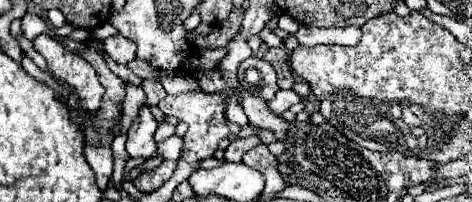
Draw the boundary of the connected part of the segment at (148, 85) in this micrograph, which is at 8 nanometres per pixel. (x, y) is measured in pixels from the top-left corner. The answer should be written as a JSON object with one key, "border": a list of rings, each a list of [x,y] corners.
{"border":[[[144,82],[142,88],[146,92],[146,104],[148,106],[156,106],[166,96],[166,92],[164,92],[160,82]]]}

